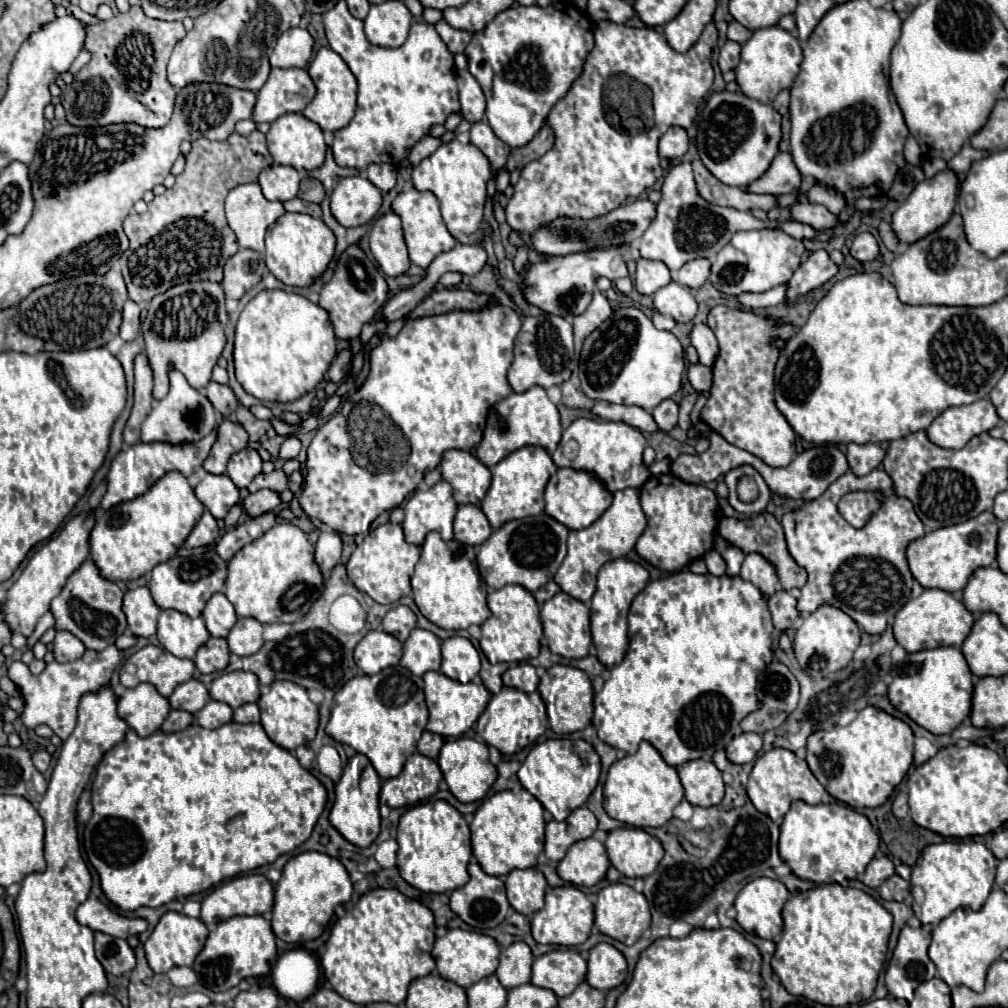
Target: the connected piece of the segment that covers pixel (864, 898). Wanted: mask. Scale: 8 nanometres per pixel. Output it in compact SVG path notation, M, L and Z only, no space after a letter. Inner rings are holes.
M837 883L817 885L805 893L791 897L783 907L783 933L777 943L771 967L781 979L781 985L791 993L823 1005L857 1005L867 1001L877 985L879 971L885 961L887 941L893 917L871 895L861 889L841 887Z

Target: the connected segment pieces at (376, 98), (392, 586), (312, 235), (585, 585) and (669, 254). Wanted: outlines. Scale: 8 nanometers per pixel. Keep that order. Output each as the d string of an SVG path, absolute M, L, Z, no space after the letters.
M339 1L323 17L325 33L331 49L341 55L357 79L357 111L351 123L335 131L333 157L341 167L367 169L371 163L389 163L401 167L413 145L429 135L433 125L459 111L459 95L455 81L453 53L441 41L431 23L415 21L411 33L401 47L379 47L367 41L363 21L355 19L345 1Z
M385 523L379 525L377 529L373 529L353 551L349 563L347 563L347 573L351 583L361 591L367 593L373 601L383 603L383 605L391 605L395 601L399 601L403 595L411 595L411 573L415 563L419 561L419 547L417 545L409 545L403 539L403 529L401 525L395 523Z
M285 213L269 227L265 245L265 263L279 281L291 287L309 287L331 263L335 253L335 235L331 235L331 229L321 219L301 213Z
M637 489L617 491L613 495L611 507L593 525L579 529L579 531L569 531L567 557L563 559L559 571L555 573L555 583L567 595L571 595L583 603L589 603L591 595L595 593L597 573L603 567L603 563L609 563L611 559L627 557L629 551L633 551L639 535L643 535L645 527L647 527L647 519L639 505L639 491Z
M683 161L669 169L665 183L661 187L661 201L657 203L657 217L649 225L649 229L643 233L639 241L639 251L643 259L659 259L667 265L671 273L679 271L687 261L705 257L715 259L719 249L723 249L731 235L735 231L749 231L749 229L783 229L787 235L795 239L813 239L817 237L817 231L811 225L795 223L793 219L787 221L761 221L755 219L751 213L729 209L729 207L717 207L707 203L703 197L699 197L693 181L693 169L691 163Z

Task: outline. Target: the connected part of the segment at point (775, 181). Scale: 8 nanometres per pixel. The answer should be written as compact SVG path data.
M777 153L773 163L769 165L769 169L765 171L765 175L755 179L755 183L751 183L747 187L747 191L777 197L777 195L785 195L785 193L795 191L799 187L799 183L801 183L801 175L799 175L797 167L793 165L791 155Z

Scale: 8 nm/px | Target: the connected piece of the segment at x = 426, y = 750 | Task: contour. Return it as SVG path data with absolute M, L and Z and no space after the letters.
M423 731L421 739L419 739L419 743L417 743L417 751L419 751L421 755L427 755L427 757L431 757L431 759L437 759L443 743L445 743L445 739L443 739L441 735Z

